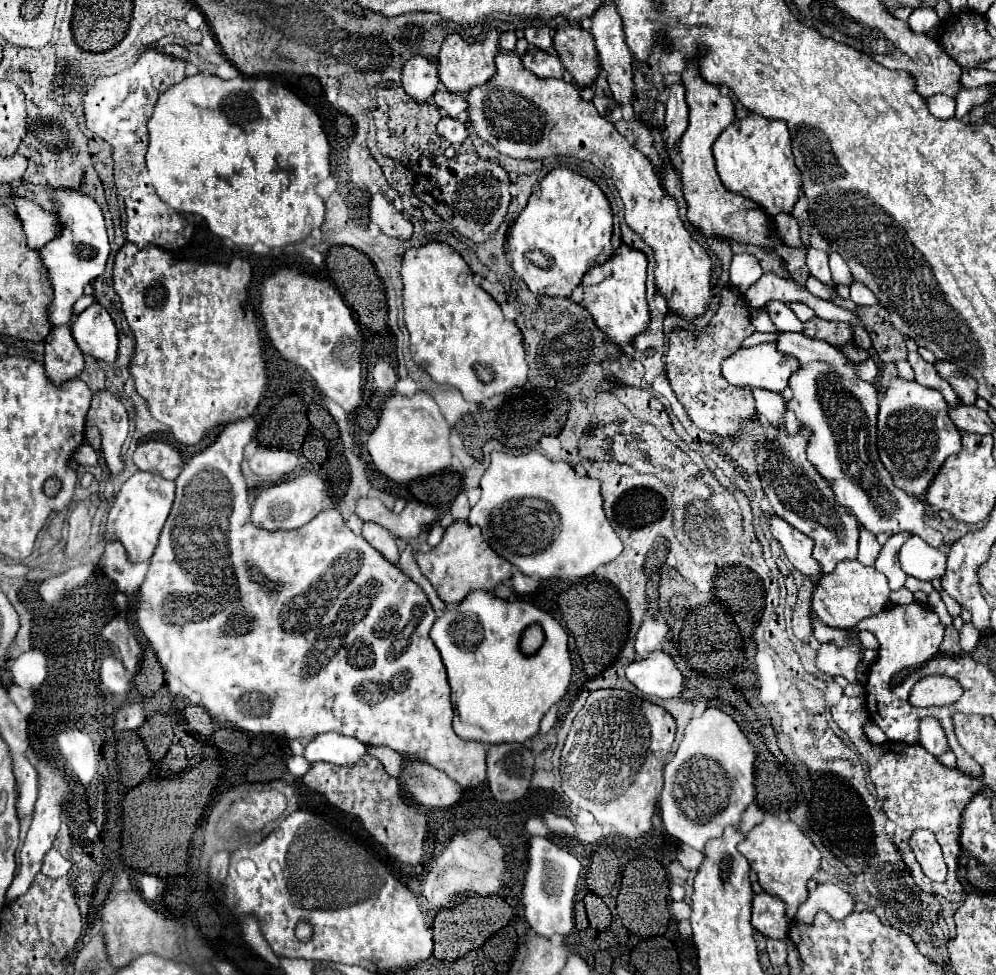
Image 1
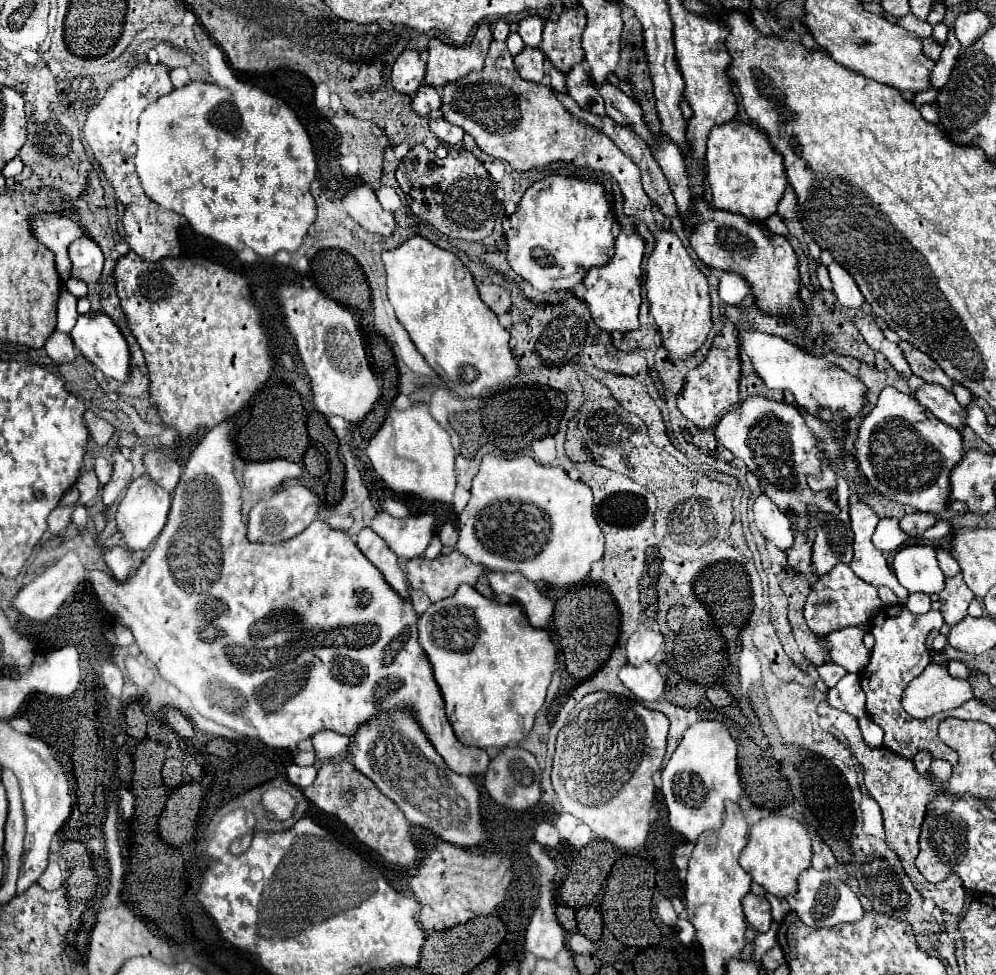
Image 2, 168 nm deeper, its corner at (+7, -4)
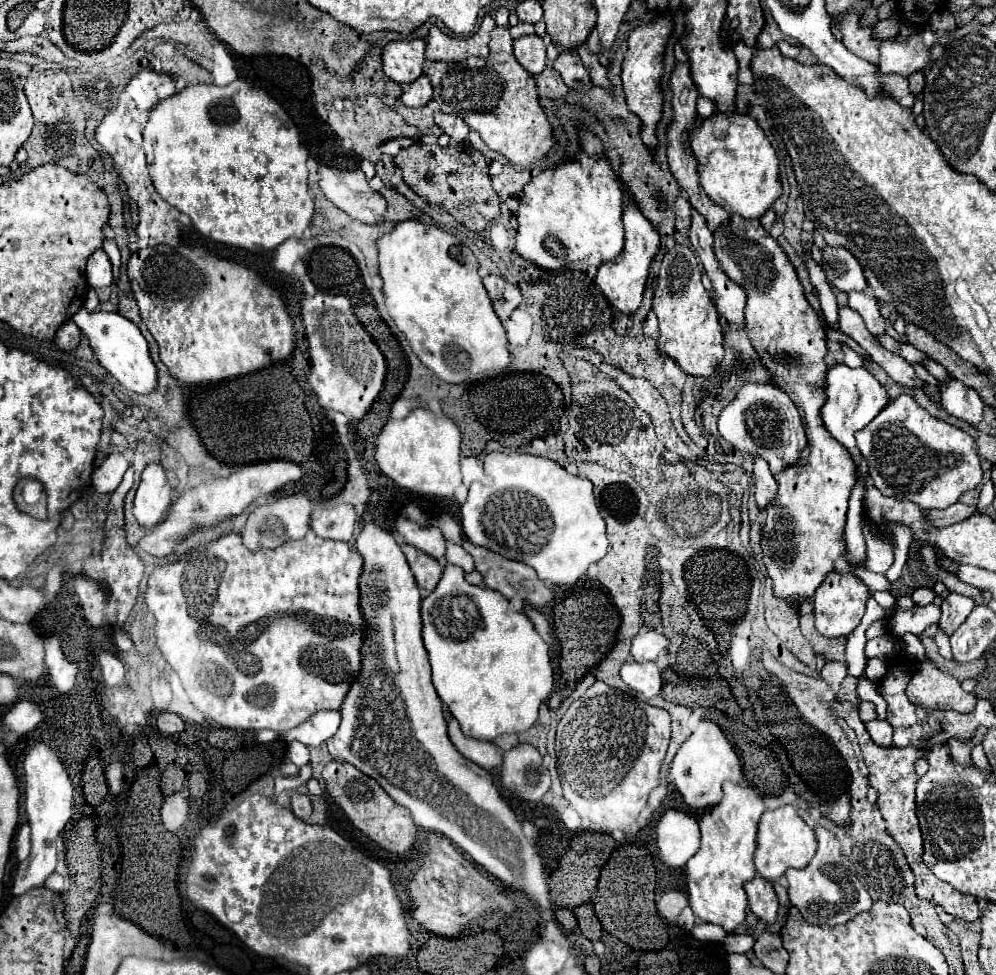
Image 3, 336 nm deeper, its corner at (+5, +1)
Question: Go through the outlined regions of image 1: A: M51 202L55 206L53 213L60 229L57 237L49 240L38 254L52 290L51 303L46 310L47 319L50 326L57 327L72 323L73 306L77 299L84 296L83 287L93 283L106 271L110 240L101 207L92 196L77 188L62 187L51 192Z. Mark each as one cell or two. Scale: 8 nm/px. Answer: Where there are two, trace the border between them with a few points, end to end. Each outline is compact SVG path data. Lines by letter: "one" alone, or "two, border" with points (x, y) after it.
A: one

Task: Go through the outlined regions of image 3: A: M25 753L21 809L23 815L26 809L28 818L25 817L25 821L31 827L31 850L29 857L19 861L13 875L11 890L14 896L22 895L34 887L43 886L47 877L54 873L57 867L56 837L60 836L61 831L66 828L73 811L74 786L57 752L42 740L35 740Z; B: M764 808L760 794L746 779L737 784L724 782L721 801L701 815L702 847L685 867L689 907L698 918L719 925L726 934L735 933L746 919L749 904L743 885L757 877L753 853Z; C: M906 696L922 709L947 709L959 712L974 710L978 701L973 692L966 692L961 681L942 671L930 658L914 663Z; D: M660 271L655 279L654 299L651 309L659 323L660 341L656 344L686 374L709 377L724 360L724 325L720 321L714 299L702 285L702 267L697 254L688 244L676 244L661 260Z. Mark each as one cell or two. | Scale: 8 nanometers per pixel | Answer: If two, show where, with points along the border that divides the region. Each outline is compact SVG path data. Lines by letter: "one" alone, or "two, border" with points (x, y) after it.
A: one
B: one
C: one
D: one

